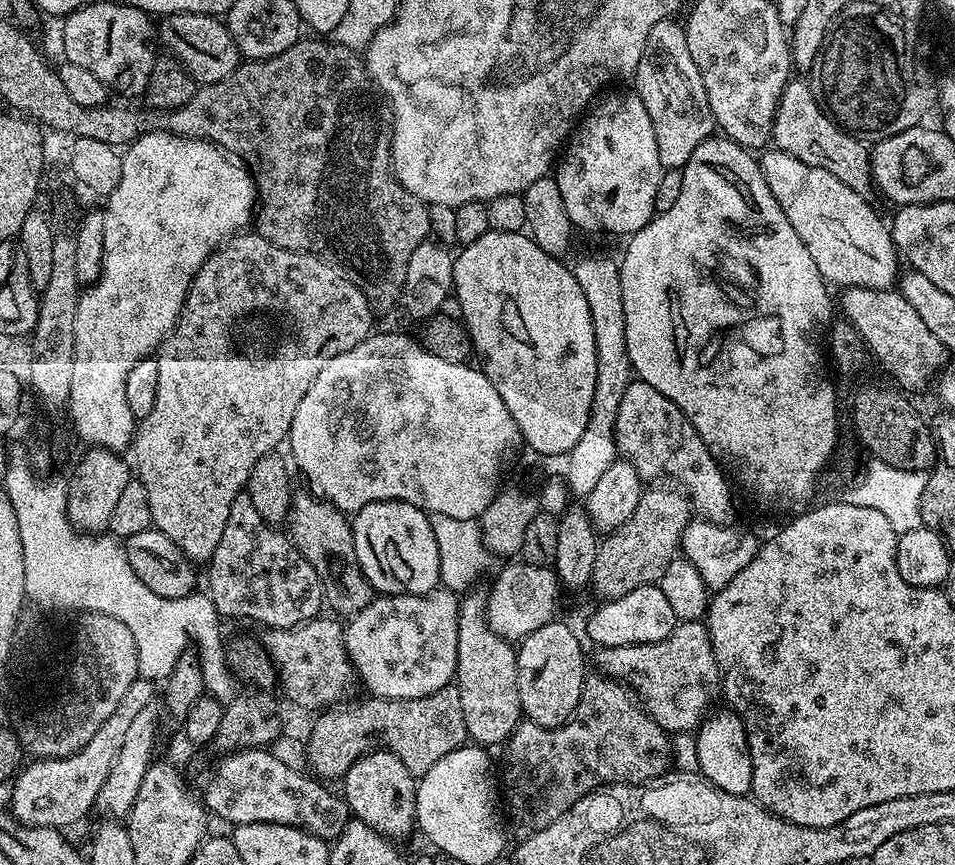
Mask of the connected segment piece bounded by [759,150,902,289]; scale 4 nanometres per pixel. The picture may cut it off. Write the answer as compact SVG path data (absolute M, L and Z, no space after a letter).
M765 151L759 161L762 174L766 178L766 186L770 186L770 194L778 198L782 214L790 218L790 226L794 226L806 250L810 250L810 258L814 258L818 274L822 274L822 278L829 285L840 284L841 289L892 288L897 283L902 272L902 260L897 253L896 243L892 240L891 227L868 205L869 201L865 197L850 190L846 182L838 182L838 178L834 178L830 170L815 168L785 152Z

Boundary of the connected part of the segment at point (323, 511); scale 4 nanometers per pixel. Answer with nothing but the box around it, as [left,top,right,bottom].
[286,494,374,614]

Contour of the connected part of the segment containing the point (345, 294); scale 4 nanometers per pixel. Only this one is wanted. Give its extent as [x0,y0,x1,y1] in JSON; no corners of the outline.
[130,230,373,562]

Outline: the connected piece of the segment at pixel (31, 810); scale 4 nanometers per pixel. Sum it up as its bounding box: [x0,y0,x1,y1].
[12,676,155,830]

